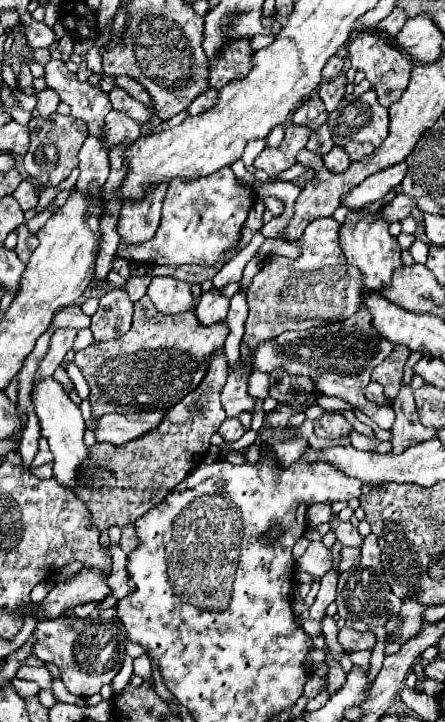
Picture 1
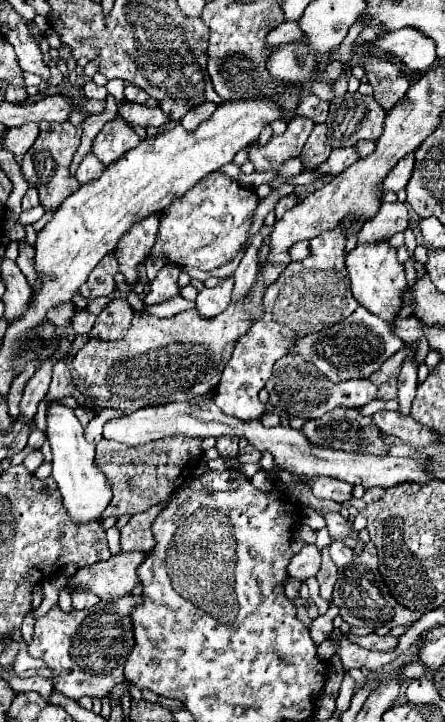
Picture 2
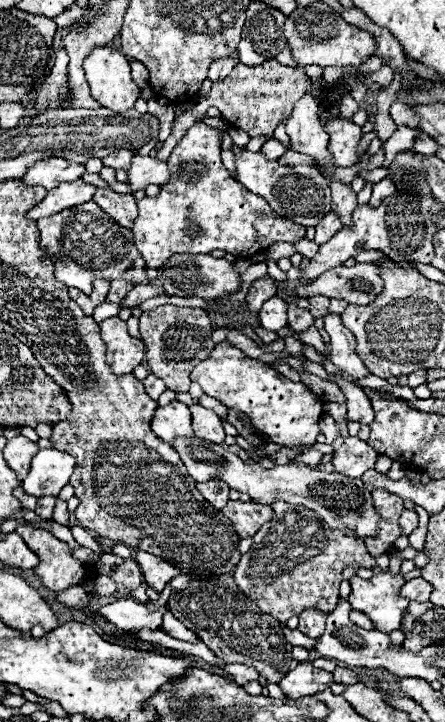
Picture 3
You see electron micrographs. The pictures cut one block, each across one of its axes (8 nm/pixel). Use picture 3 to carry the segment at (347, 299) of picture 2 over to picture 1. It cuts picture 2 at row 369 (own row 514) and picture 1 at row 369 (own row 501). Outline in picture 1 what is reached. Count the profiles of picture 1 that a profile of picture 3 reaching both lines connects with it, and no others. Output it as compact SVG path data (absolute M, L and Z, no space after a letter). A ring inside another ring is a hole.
M238 366L236 370L230 368L228 380L226 380L222 396L220 396L222 406L228 416L238 416L242 410L252 412L254 398L246 392L246 380L248 380L248 376L242 376L242 366Z

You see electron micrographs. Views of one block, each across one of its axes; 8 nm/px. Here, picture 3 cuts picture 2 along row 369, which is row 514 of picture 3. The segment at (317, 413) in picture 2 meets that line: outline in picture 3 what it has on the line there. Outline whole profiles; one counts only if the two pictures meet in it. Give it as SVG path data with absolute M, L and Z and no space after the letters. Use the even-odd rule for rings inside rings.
M274 502L274 520L266 522L254 536L252 548L242 556L238 568L234 572L234 580L238 588L254 600L262 612L274 616L280 622L286 622L290 616L298 616L304 608L322 608L322 612L332 612L334 604L338 604L338 586L342 582L342 570L346 566L374 568L374 556L370 556L364 548L362 540L354 540L342 532L334 532L314 516L308 508L294 508L292 504Z

